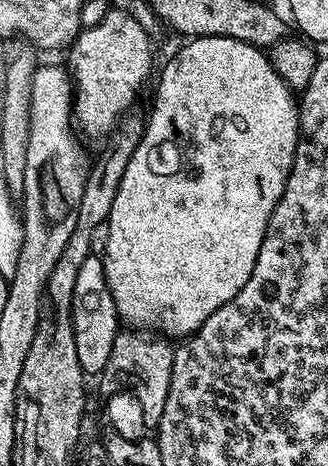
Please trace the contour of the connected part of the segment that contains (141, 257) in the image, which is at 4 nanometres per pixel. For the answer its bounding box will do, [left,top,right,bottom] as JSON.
[102,36,299,338]

